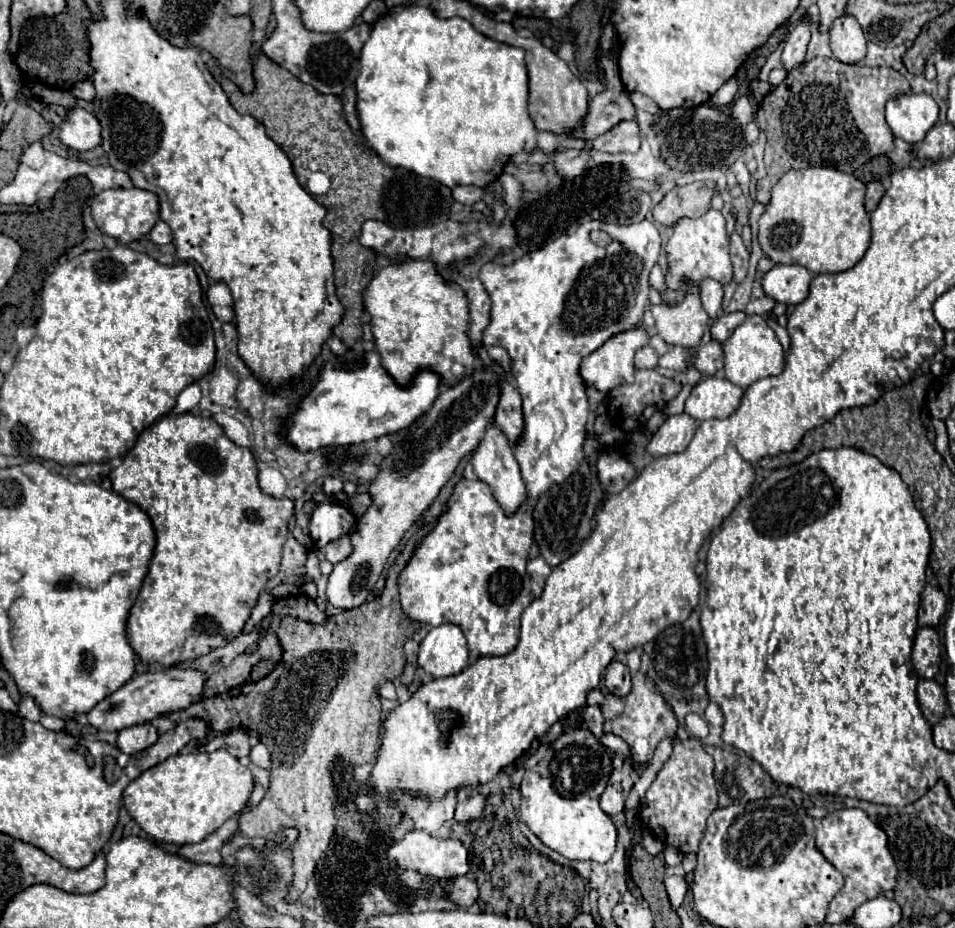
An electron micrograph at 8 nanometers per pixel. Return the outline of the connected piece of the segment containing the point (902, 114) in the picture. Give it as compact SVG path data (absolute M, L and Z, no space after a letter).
M901 94L887 102L887 124L893 136L903 138L909 144L917 144L925 138L929 128L937 122L939 106L929 94Z

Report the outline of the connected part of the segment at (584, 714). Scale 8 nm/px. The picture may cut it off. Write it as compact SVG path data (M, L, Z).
M583 706L575 710L569 718L565 718L561 726L563 726L563 732L571 732L573 728L583 726L589 732L593 732L593 736L599 740L603 736L603 722L605 722L605 716L601 712L601 706Z

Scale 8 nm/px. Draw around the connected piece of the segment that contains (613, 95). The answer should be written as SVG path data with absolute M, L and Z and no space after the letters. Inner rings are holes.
M615 50L609 56L601 58L607 78L607 90L597 94L589 100L589 112L583 118L583 124L565 136L569 138L581 138L581 140L595 140L597 136L605 134L611 126L619 124L621 120L633 120L635 108L631 100L627 98L627 92L623 90L623 84L619 80L619 68L617 68L617 54Z

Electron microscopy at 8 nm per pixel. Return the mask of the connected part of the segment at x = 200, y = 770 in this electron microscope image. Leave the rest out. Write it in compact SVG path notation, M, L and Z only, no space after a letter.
M227 750L211 754L175 754L135 778L123 792L123 804L137 824L161 844L197 844L231 816L245 810L253 792L249 768Z

